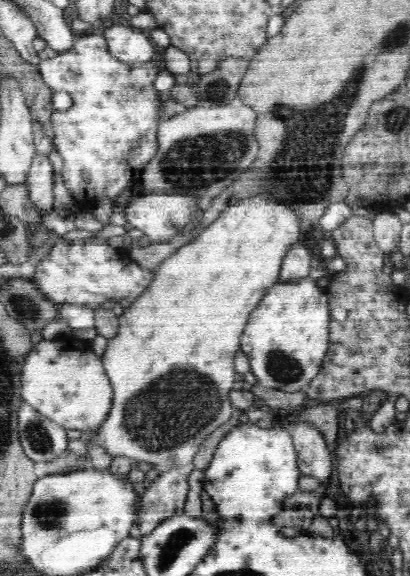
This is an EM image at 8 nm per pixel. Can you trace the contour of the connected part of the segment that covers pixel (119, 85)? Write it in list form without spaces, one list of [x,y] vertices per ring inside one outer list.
[[[90,34],[78,35],[76,40],[73,42],[71,47],[65,49],[64,52],[60,52],[56,57],[51,59],[40,59],[38,74],[41,75],[42,82],[48,88],[51,88],[54,92],[68,92],[72,98],[72,106],[67,110],[60,111],[55,110],[51,116],[52,128],[55,132],[55,138],[53,141],[53,150],[56,150],[56,153],[63,158],[64,169],[63,169],[63,180],[66,187],[69,189],[69,193],[72,197],[72,200],[78,200],[78,210],[90,210],[94,208],[94,202],[90,200],[104,200],[104,198],[116,198],[124,188],[132,186],[132,180],[138,176],[138,174],[143,174],[144,164],[152,160],[152,156],[155,156],[159,152],[159,142],[157,139],[159,124],[162,120],[159,118],[159,110],[162,106],[162,101],[158,99],[159,92],[154,89],[153,82],[156,78],[156,75],[160,72],[159,67],[154,65],[154,62],[149,64],[122,64],[118,62],[118,59],[108,50],[108,45],[105,42],[104,35],[100,34]]]

